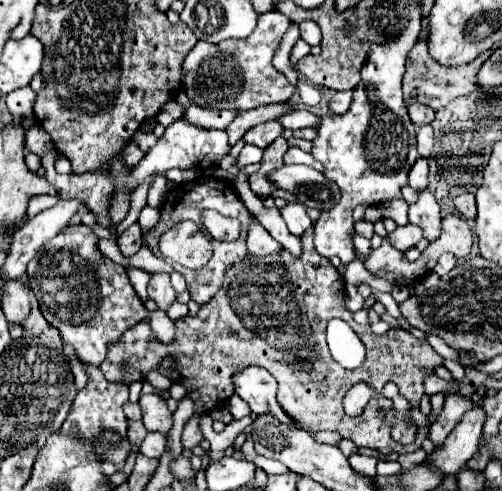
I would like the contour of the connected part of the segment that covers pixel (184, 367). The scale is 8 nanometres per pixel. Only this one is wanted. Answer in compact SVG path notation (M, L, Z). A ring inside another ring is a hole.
M305 231L301 235L303 239L303 255L297 259L293 257L289 251L279 251L275 255L267 255L267 257L249 257L243 259L241 263L235 263L223 279L223 287L219 289L219 293L199 309L199 313L195 317L187 315L185 319L177 321L177 329L175 329L175 343L173 345L163 345L155 333L149 329L147 321L137 323L135 327L127 329L119 343L111 343L111 347L107 347L107 359L99 365L99 369L103 371L103 375L109 381L139 381L145 377L147 371L155 369L159 365L159 361L165 355L173 355L173 365L179 371L179 383L183 383L187 387L187 397L191 397L195 401L195 415L187 421L187 425L183 427L181 433L181 445L183 449L193 449L203 441L203 435L199 431L199 415L209 413L213 407L221 405L223 401L227 401L229 395L233 395L233 385L231 385L231 375L241 371L247 365L261 365L265 367L269 373L275 375L279 389L277 389L277 401L283 407L283 411L287 411L287 415L291 415L291 419L297 421L299 429L305 429L307 433L315 435L317 431L337 431L341 437L351 439L357 447L373 447L373 449L381 449L381 453L409 453L409 451L417 451L421 447L421 443L427 437L429 431L429 423L427 417L419 413L419 401L423 397L421 389L423 389L423 381L427 375L435 375L435 367L443 365L443 357L429 345L429 343L421 343L417 341L411 333L407 333L405 329L391 329L385 335L375 335L371 333L369 327L361 327L353 321L351 313L345 309L343 303L343 279L337 273L337 269L331 265L329 259L323 259L323 255L319 255L313 247L313 231ZM339 317L347 323L351 323L351 327L355 327L355 333L359 335L359 339L363 341L363 345L367 347L367 357L361 363L361 367L349 371L343 369L329 353L327 341L325 341L325 327L327 321ZM123 361L129 363L131 367L131 375L123 377L121 367ZM365 381L375 389L383 389L383 385L387 381L395 381L399 387L399 395L405 397L411 403L411 421L417 427L417 437L411 445L401 445L391 437L391 427L395 423L395 411L393 411L393 401L387 397L377 397L377 409L379 405L387 411L387 421L381 421L377 411L373 409L371 401L367 405L367 413L361 413L359 417L347 417L347 413L343 411L343 397L347 395L347 391L359 383Z

